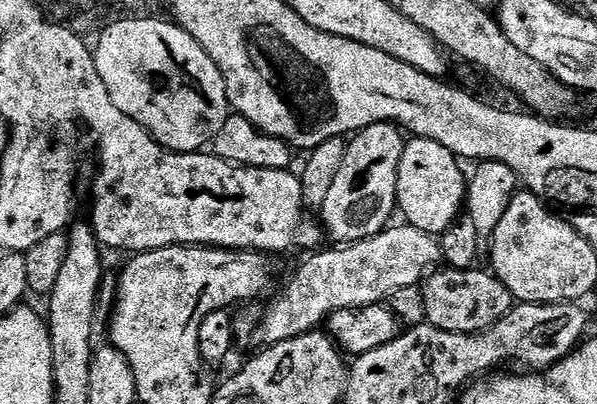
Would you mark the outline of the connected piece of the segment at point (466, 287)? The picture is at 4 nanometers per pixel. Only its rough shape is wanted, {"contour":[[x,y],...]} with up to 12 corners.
{"contour":[[441,267],[423,281],[424,319],[454,334],[506,318],[491,271]]}

